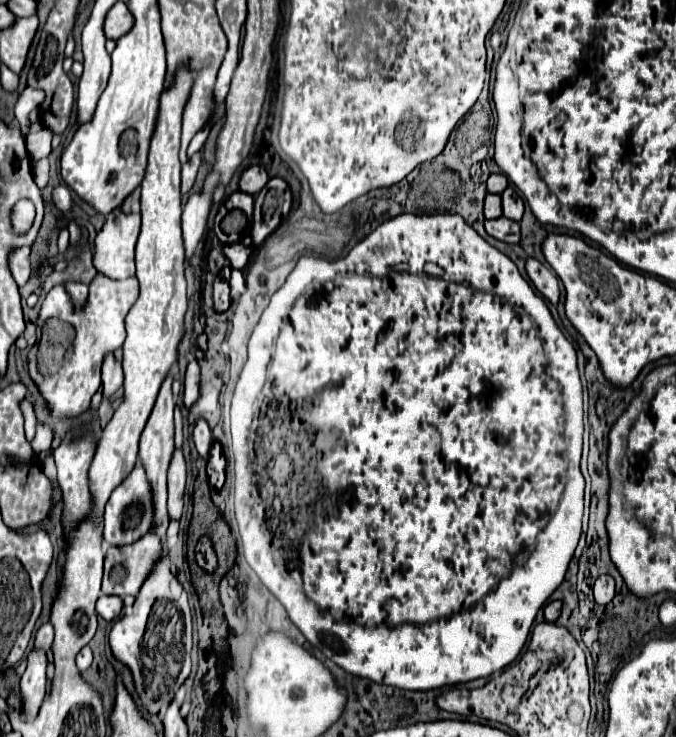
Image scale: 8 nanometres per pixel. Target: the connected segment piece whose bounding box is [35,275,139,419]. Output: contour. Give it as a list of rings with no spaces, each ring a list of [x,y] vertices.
[[[97,275],[91,283],[91,297],[85,305],[85,309],[77,311],[73,305],[69,305],[69,299],[65,297],[65,289],[61,285],[55,285],[43,299],[41,311],[37,321],[47,321],[51,317],[57,317],[61,321],[67,321],[75,327],[75,341],[71,355],[67,363],[53,375],[53,377],[37,377],[37,389],[41,397],[45,399],[45,405],[49,407],[51,417],[55,419],[71,419],[79,417],[89,409],[91,397],[101,387],[101,357],[107,351],[115,351],[125,341],[125,315],[133,307],[139,295],[139,281],[135,277],[113,281],[107,277]]]

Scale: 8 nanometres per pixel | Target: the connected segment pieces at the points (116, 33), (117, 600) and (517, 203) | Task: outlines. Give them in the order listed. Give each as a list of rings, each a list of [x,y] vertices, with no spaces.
[[[117,1],[109,13],[105,15],[105,23],[103,23],[103,33],[107,39],[117,41],[119,37],[123,37],[129,29],[133,27],[133,17],[127,9],[127,5],[123,1]]]
[[[101,595],[99,599],[97,599],[97,613],[105,619],[105,621],[113,621],[119,613],[121,613],[121,609],[123,609],[123,601],[121,601],[121,597],[109,597],[109,595]]]
[[[507,187],[503,193],[503,215],[507,219],[513,219],[513,221],[521,221],[523,217],[523,201],[521,197],[517,195],[517,191],[513,187]]]

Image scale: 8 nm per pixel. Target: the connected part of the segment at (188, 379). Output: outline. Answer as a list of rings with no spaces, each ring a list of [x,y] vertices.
[[[187,353],[187,369],[185,369],[185,383],[183,383],[183,405],[191,407],[199,397],[199,365],[193,353]]]

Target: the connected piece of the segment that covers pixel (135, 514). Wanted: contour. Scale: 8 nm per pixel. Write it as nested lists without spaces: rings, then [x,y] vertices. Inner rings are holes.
[[[135,465],[133,473],[111,493],[105,505],[105,535],[103,537],[109,545],[117,545],[117,547],[131,545],[149,531],[151,519],[153,519],[153,509],[151,509],[149,481],[141,465]]]

